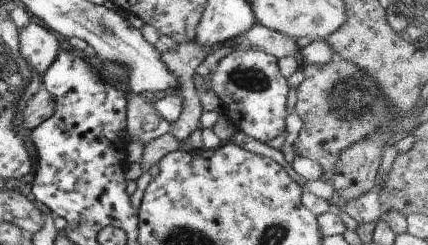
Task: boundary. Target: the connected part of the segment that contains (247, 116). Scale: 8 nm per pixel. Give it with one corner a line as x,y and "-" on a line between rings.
233,50
221,59
215,72
209,73
202,67
197,72
200,72
203,83
220,99
223,115
235,129
264,144
285,133
285,116
292,92
277,68
277,58
274,55
261,50

